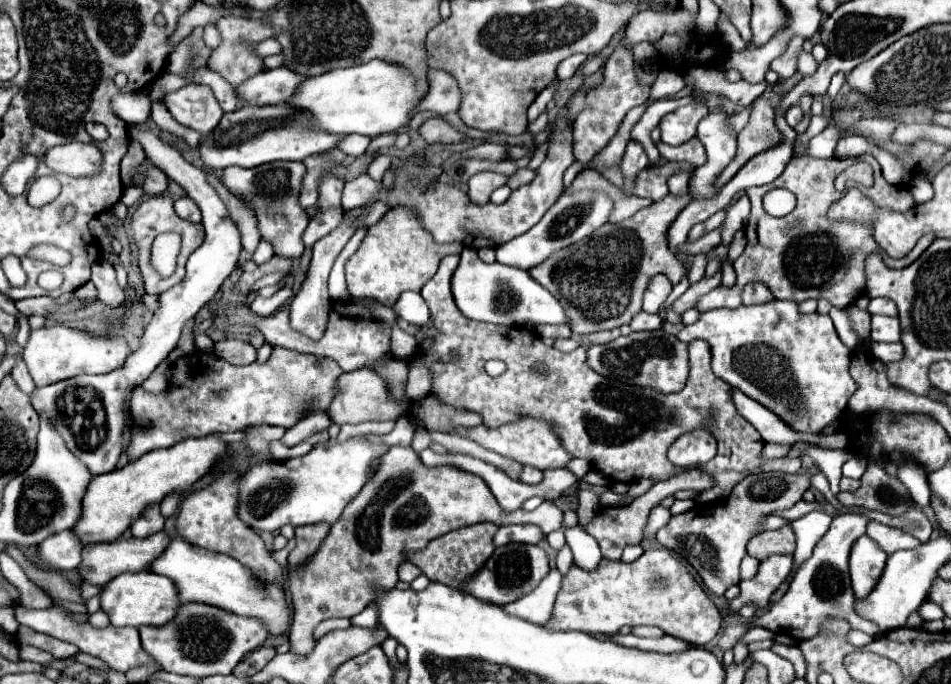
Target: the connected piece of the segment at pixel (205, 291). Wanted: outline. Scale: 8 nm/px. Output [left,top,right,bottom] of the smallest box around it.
[32,125,240,475]

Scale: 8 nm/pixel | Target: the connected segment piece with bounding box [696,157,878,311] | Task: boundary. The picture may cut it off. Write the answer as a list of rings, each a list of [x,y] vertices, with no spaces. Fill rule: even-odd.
[[[792,157],[776,181],[762,187],[748,187],[746,193],[752,201],[752,215],[744,229],[748,245],[734,261],[734,271],[738,277],[736,285],[716,287],[696,303],[696,309],[708,311],[718,307],[740,307],[740,291],[748,281],[762,281],[770,287],[776,299],[790,299],[796,303],[822,297],[828,299],[834,307],[848,307],[858,297],[862,297],[866,287],[864,261],[870,253],[878,251],[878,245],[872,239],[868,227],[836,225],[826,219],[828,207],[840,199],[840,193],[834,187],[834,179],[848,167],[846,163],[846,159]],[[776,187],[784,187],[796,195],[796,209],[786,217],[770,217],[762,209],[764,193]],[[796,219],[802,219],[802,229],[790,229]]]

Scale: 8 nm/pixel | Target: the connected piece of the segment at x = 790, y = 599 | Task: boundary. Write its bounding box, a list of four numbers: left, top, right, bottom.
[750,513,878,641]

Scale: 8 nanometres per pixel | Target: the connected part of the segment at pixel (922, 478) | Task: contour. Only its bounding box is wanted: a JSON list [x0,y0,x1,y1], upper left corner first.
[898,465,930,506]

